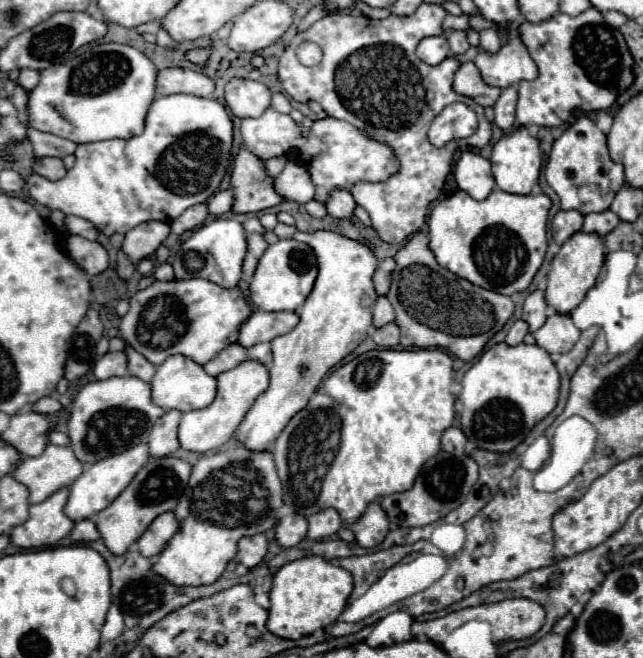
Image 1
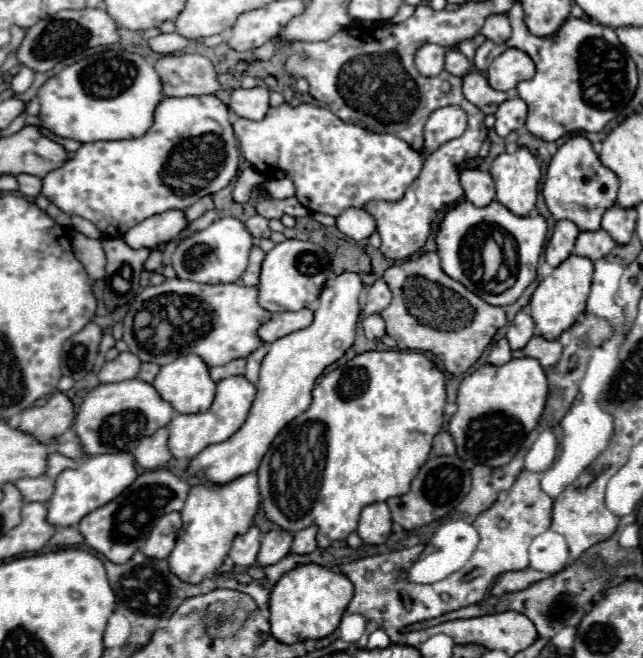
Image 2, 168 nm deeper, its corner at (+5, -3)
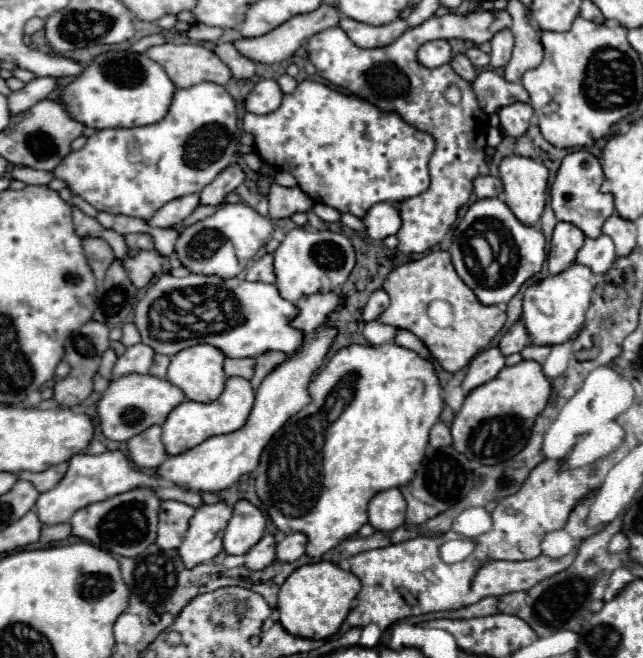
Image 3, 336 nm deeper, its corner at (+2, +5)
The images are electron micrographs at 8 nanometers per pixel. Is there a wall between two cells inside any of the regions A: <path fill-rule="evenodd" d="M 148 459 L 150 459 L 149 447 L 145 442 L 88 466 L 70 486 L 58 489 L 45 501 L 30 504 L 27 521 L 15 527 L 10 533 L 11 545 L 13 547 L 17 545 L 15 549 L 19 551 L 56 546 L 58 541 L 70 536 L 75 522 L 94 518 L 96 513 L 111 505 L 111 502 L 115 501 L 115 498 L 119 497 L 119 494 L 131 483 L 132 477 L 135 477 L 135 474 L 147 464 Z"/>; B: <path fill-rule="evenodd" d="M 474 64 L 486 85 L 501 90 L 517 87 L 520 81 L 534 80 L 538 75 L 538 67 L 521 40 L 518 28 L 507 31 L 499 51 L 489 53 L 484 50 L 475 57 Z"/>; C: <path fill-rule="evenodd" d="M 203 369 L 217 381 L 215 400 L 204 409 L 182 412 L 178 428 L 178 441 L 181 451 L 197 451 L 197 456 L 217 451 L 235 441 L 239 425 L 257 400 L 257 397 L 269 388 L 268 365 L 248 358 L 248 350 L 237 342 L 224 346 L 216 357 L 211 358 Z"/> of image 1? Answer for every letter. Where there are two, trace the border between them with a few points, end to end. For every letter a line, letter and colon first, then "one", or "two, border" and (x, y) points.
A: two, border (70, 486), (63, 510), (74, 522)
B: one
C: two, border (247, 358), (231, 368), (223, 370), (216, 378)

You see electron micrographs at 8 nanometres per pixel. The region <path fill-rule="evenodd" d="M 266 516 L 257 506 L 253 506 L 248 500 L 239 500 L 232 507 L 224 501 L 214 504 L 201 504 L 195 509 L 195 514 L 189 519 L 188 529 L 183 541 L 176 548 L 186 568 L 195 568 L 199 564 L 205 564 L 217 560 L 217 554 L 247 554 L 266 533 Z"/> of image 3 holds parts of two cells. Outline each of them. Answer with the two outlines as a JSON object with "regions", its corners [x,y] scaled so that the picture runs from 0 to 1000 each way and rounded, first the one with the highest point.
{"regions":[[[[372,760],[362,772],[362,784],[353,795],[350,809],[347,813],[347,842],[384,842],[403,821],[414,810],[414,784],[406,778],[400,769],[393,769],[386,760]]],[[[348,761],[317,764],[303,774],[285,822],[274,833],[289,863],[337,851],[334,845],[347,842],[347,813],[361,784],[362,772]]]]}

